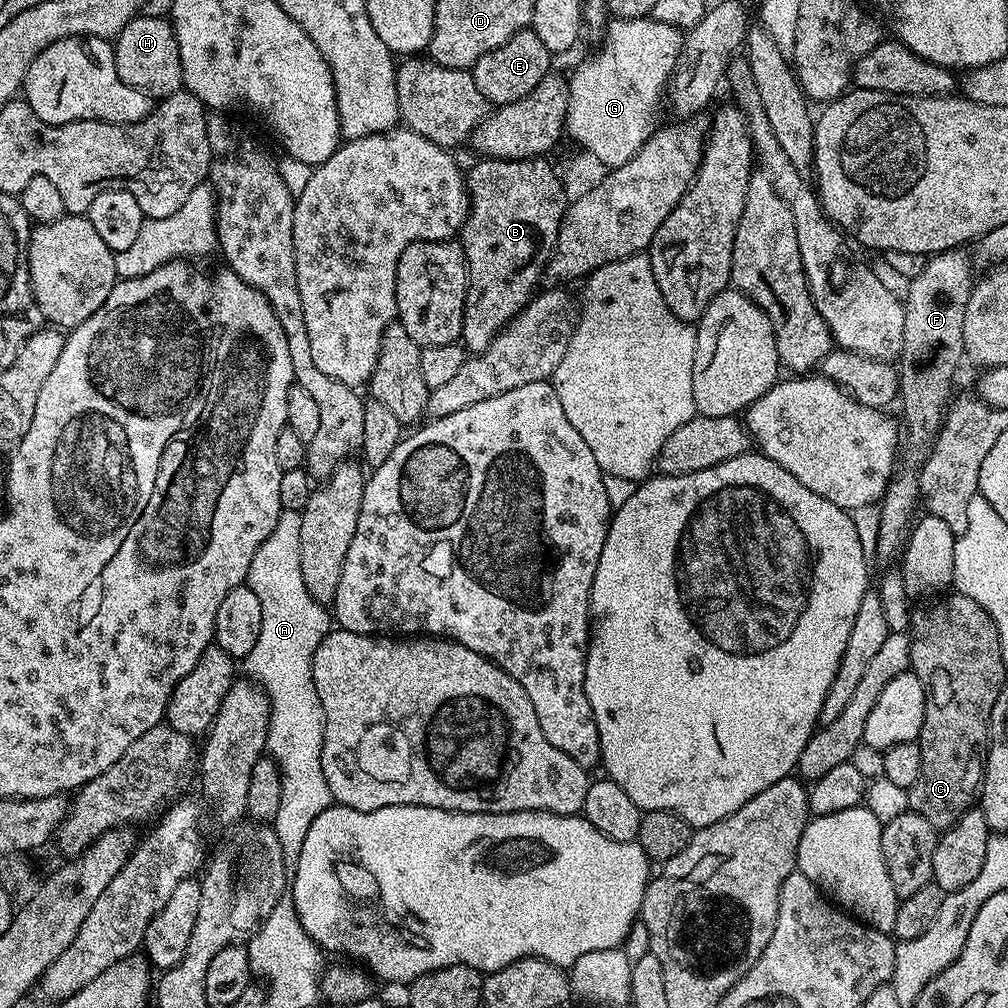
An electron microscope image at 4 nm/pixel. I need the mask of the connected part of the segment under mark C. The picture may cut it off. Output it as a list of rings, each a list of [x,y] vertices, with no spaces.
[[[959,594],[951,595],[946,597],[945,600],[938,601],[937,604],[930,605],[929,608],[922,609],[921,612],[919,610],[913,611],[910,621],[910,639],[912,641],[910,668],[911,671],[916,673],[916,677],[924,683],[924,690],[928,694],[928,701],[926,702],[926,714],[924,715],[920,739],[918,741],[922,750],[922,774],[918,774],[918,782],[914,782],[914,786],[908,789],[908,806],[911,811],[922,814],[922,818],[926,818],[926,822],[930,822],[930,826],[934,826],[937,830],[943,830],[957,824],[962,818],[962,814],[973,807],[974,801],[977,799],[982,787],[984,761],[990,739],[994,702],[998,702],[998,694],[1006,686],[1006,680],[1004,680],[1006,657],[1002,654],[1002,646],[998,638],[998,626],[994,626],[990,614],[986,614],[986,610],[982,606],[978,606],[978,602],[974,602],[970,598]]]

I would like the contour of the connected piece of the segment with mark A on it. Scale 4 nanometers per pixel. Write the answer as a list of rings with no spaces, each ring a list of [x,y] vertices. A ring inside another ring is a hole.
[[[281,511],[274,530],[270,530],[266,542],[258,546],[250,562],[246,584],[254,590],[254,594],[258,594],[258,602],[262,602],[262,630],[258,634],[258,642],[254,642],[254,650],[250,650],[250,654],[243,657],[242,664],[248,667],[247,675],[258,682],[268,696],[270,711],[266,752],[280,767],[282,782],[282,798],[274,827],[284,847],[285,857],[295,858],[300,855],[300,844],[306,838],[306,830],[310,830],[314,818],[318,818],[318,814],[322,814],[334,804],[330,786],[322,774],[320,751],[324,741],[324,711],[312,677],[312,659],[330,631],[330,612],[325,605],[315,600],[310,590],[306,590],[306,582],[302,582],[300,513]]]

